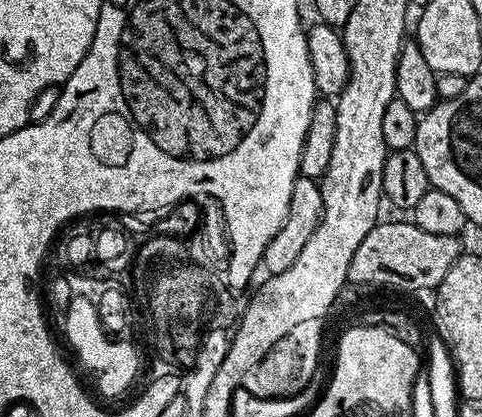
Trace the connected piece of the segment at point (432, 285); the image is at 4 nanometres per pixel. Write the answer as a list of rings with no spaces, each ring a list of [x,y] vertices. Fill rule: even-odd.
[[[380,221],[357,244],[353,260],[349,260],[348,283],[376,282],[379,286],[392,286],[395,290],[434,290],[441,284],[445,272],[453,268],[465,246],[456,236],[433,236],[425,228],[417,228],[414,221],[386,222]]]

